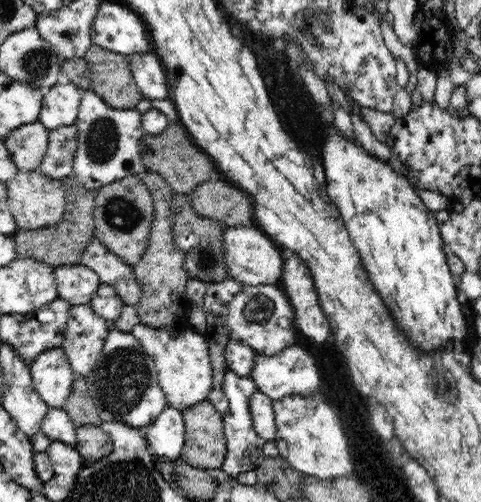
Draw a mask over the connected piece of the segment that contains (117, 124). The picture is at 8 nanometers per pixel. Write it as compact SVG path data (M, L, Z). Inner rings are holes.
M91 90L84 91L75 123L78 131L72 178L86 189L97 190L124 176L145 172L141 158L145 135L142 116L137 109L114 109L102 96Z

